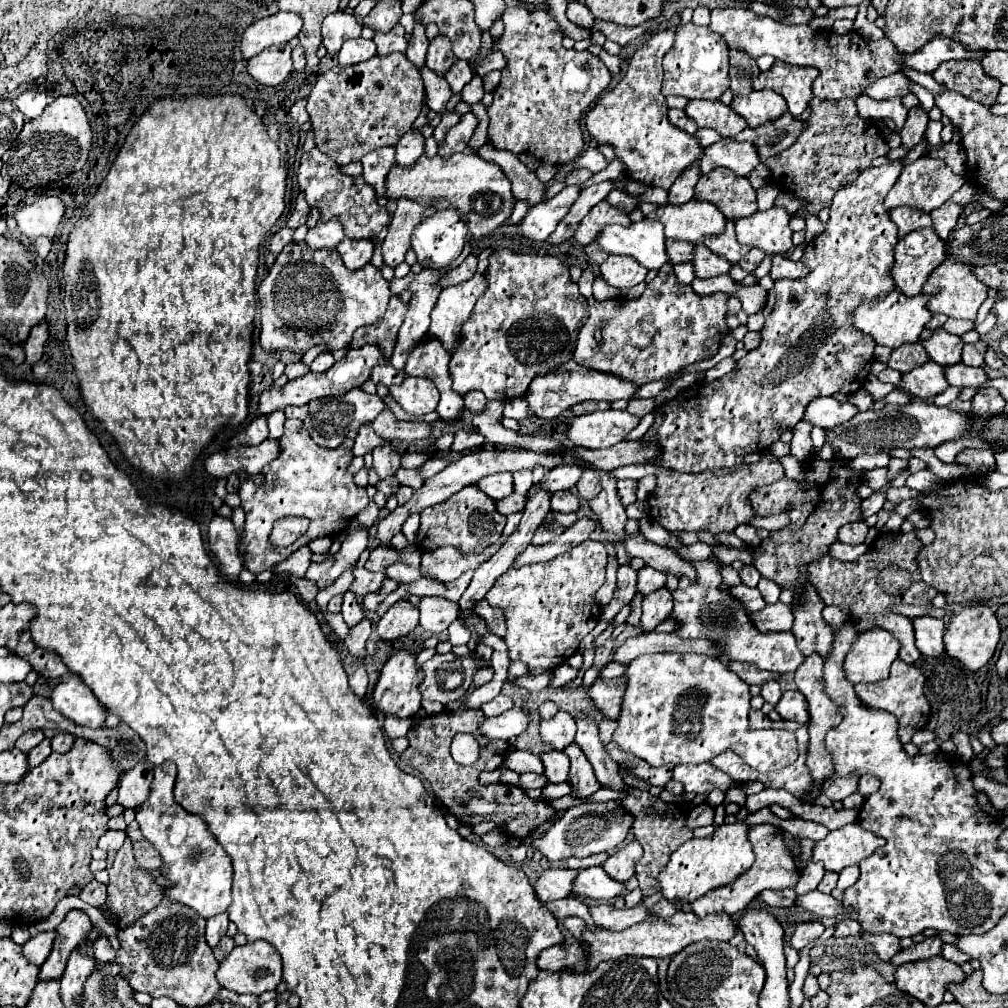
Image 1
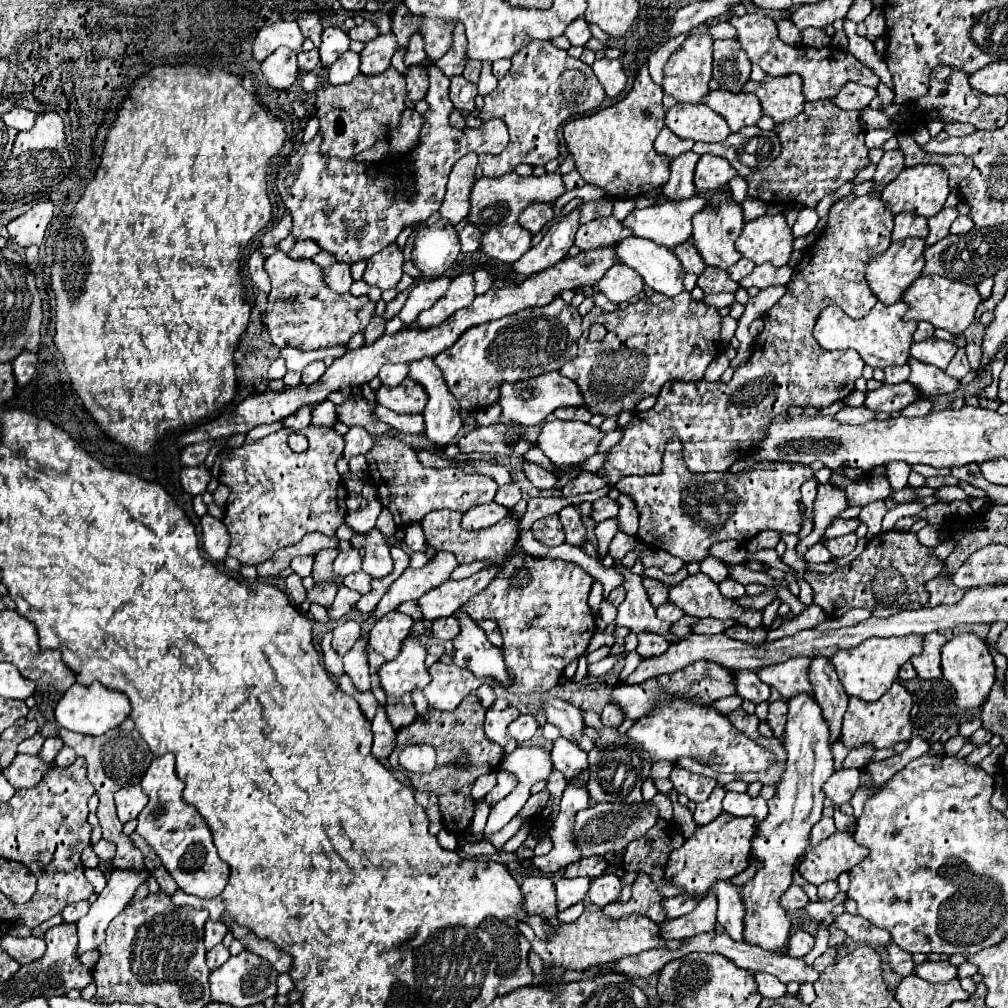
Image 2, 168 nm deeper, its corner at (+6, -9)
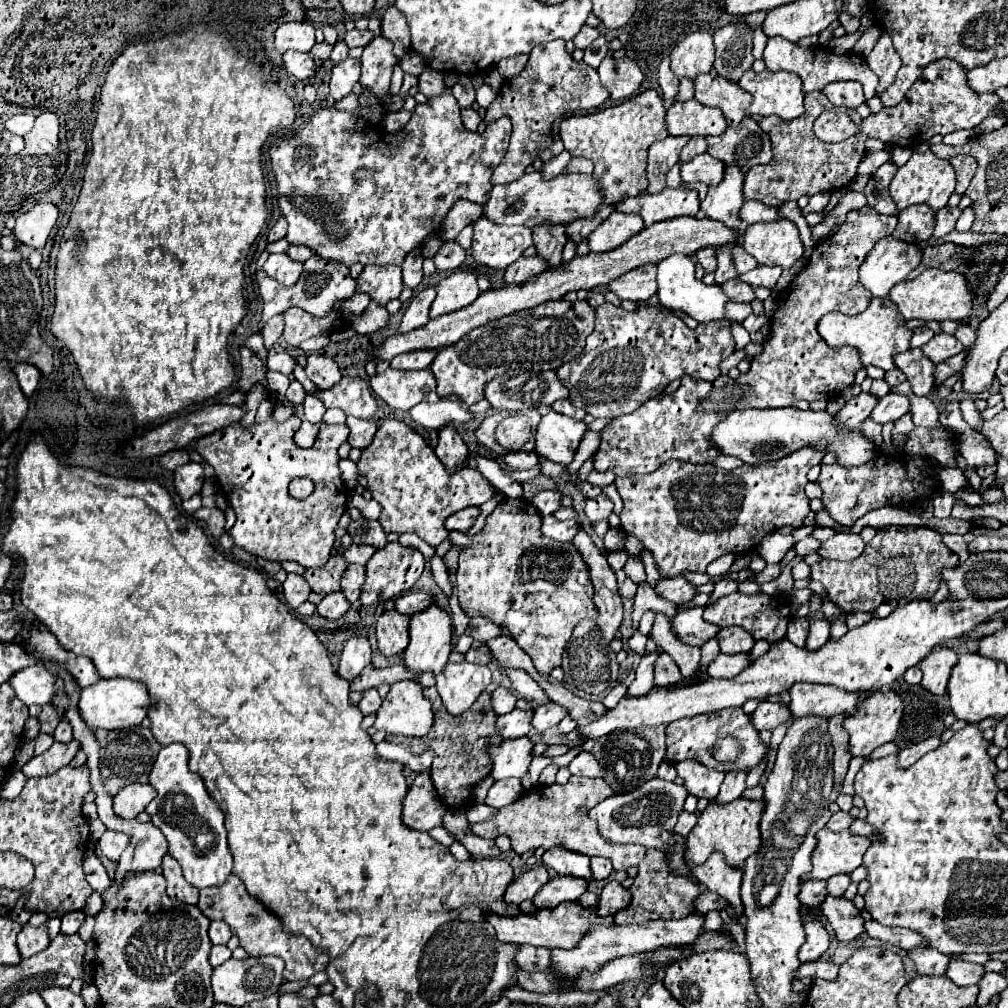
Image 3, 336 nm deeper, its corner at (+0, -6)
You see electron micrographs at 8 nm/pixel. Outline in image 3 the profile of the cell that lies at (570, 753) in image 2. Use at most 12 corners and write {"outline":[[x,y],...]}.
{"outline":[[581,751],[569,765],[573,775],[603,777],[599,761]]}

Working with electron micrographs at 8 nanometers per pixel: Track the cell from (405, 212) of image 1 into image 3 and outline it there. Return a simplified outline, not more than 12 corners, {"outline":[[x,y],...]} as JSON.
{"outline":[[367,265],[355,293],[377,305],[399,297],[401,267]]}

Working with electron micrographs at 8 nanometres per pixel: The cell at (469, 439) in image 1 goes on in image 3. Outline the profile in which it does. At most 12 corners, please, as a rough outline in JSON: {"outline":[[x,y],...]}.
{"outline":[[497,411],[475,433],[485,449],[501,455],[505,449],[495,439],[497,427],[507,411]]}

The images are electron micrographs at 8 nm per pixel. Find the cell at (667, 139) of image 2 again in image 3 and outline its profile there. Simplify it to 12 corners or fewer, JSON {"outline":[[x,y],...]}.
{"outline":[[665,137],[649,147],[649,193],[665,187],[689,139]]}

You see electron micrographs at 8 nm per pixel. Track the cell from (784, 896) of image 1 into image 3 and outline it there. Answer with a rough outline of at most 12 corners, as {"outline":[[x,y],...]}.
{"outline":[[805,881],[799,901],[819,907],[827,897],[827,881]]}

